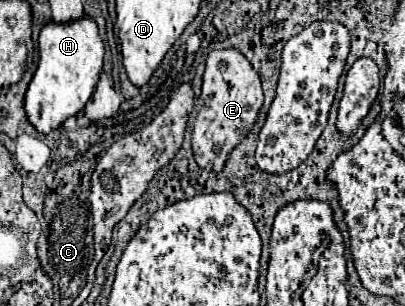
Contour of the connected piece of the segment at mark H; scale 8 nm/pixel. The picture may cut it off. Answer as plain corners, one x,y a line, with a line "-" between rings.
82,17
68,23
46,23
38,37
38,69
26,91
26,113
38,133
50,133
60,127
68,117
80,113
90,101
104,59
104,41
98,33
98,25
90,17

